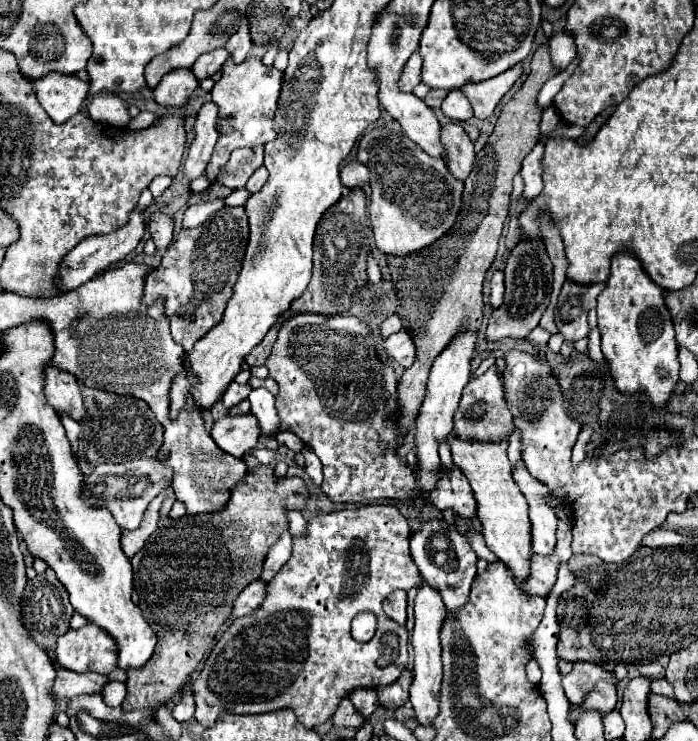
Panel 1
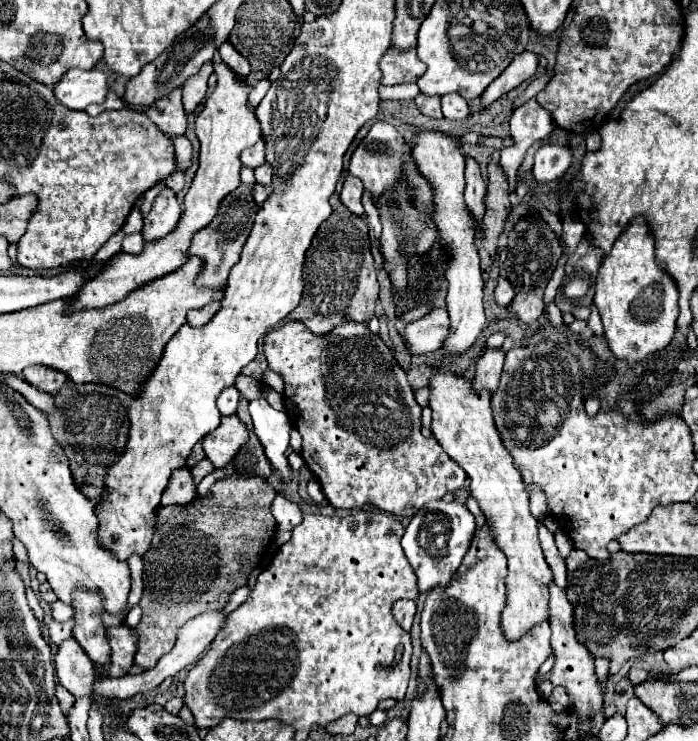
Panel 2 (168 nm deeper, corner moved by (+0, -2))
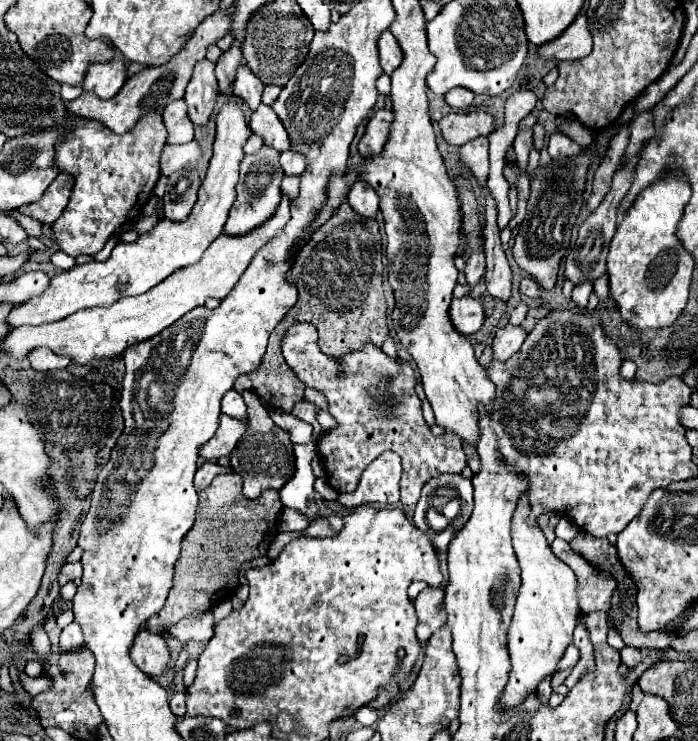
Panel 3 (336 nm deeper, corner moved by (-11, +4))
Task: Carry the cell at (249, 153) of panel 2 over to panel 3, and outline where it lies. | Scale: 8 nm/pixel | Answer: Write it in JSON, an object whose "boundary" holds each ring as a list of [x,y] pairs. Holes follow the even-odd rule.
{"boundary":[[[260,104],[260,108],[252,114],[250,128],[254,134],[264,138],[264,144],[272,146],[274,150],[290,150],[288,132],[272,108]]]}

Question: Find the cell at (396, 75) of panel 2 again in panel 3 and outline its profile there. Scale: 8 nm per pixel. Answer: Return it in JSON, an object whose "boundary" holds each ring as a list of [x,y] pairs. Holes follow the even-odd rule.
{"boundary":[[[384,30],[378,38],[378,52],[380,52],[380,64],[382,64],[382,70],[386,74],[392,74],[394,68],[400,66],[402,62],[402,50],[396,42],[396,38],[392,36],[392,32]]]}

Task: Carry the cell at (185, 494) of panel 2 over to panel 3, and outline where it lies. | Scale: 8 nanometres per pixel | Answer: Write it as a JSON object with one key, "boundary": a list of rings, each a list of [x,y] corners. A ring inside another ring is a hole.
{"boundary":[[[204,462],[204,464],[198,468],[198,472],[196,472],[194,484],[196,484],[198,490],[202,490],[202,488],[206,488],[216,476],[220,476],[220,474],[228,474],[228,472],[232,472],[232,470],[220,466],[220,464],[216,464],[216,462]]]}

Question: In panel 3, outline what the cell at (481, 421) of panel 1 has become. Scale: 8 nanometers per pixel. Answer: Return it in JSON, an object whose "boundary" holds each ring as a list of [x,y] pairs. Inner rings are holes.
{"boundary":[[[506,324],[504,328],[500,328],[494,336],[494,358],[508,360],[508,356],[514,356],[520,350],[526,336],[528,332],[522,330],[522,326]]]}

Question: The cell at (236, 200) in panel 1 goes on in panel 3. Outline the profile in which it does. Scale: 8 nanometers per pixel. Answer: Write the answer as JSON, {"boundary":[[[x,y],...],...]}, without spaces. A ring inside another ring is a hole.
{"boundary":[[[284,176],[284,180],[282,180],[282,192],[288,194],[290,200],[294,200],[298,196],[298,182],[300,182],[300,178],[296,178],[296,176],[294,178]]]}

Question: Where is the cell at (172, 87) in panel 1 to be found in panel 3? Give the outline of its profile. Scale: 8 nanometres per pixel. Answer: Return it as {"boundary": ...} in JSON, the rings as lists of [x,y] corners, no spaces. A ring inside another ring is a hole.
{"boundary":[[[184,100],[170,102],[162,112],[162,120],[168,130],[168,144],[186,144],[194,140],[194,126],[188,120]]]}

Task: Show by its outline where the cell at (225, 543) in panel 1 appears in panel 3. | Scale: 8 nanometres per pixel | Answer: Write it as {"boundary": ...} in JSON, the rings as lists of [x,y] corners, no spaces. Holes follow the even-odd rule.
{"boundary":[[[220,474],[208,488],[200,490],[198,496],[198,516],[182,540],[180,558],[174,566],[174,584],[164,608],[148,618],[148,630],[160,634],[162,638],[172,638],[166,628],[174,626],[184,616],[208,610],[218,600],[228,598],[238,586],[240,564],[244,560],[264,556],[278,532],[282,504],[276,490],[266,490],[260,498],[250,500],[242,494],[242,480],[238,474]]]}

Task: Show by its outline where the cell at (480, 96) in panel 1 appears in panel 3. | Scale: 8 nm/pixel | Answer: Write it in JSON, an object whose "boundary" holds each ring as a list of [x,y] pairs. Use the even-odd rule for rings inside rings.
{"boundary":[[[584,12],[576,16],[576,20],[570,24],[570,28],[562,36],[538,48],[538,54],[546,60],[548,58],[576,60],[576,58],[588,56],[590,52],[592,52],[592,32],[588,28],[588,18]]]}

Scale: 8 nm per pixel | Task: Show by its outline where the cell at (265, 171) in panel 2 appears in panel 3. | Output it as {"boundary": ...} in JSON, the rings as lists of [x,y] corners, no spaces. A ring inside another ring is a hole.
{"boundary":[[[282,152],[280,156],[280,166],[284,170],[284,174],[288,176],[300,176],[306,170],[306,160],[304,156],[300,156],[300,152]]]}

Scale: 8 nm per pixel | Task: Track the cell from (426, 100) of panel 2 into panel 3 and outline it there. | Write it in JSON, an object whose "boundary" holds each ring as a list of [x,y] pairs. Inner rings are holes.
{"boundary":[[[450,112],[438,122],[438,126],[442,138],[454,146],[462,146],[478,136],[488,136],[496,128],[494,118],[486,112],[482,112],[482,116],[478,112]]]}

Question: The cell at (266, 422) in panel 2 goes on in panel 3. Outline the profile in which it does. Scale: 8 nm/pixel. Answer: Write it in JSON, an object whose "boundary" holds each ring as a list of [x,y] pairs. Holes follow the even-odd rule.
{"boundary":[[[314,442],[302,444],[302,446],[296,444],[294,454],[296,454],[296,474],[280,490],[280,500],[282,500],[284,508],[292,508],[292,510],[304,514],[312,522],[318,518],[318,506],[314,500],[316,476],[314,476],[312,466],[310,466],[312,458],[318,454],[316,444]]]}

